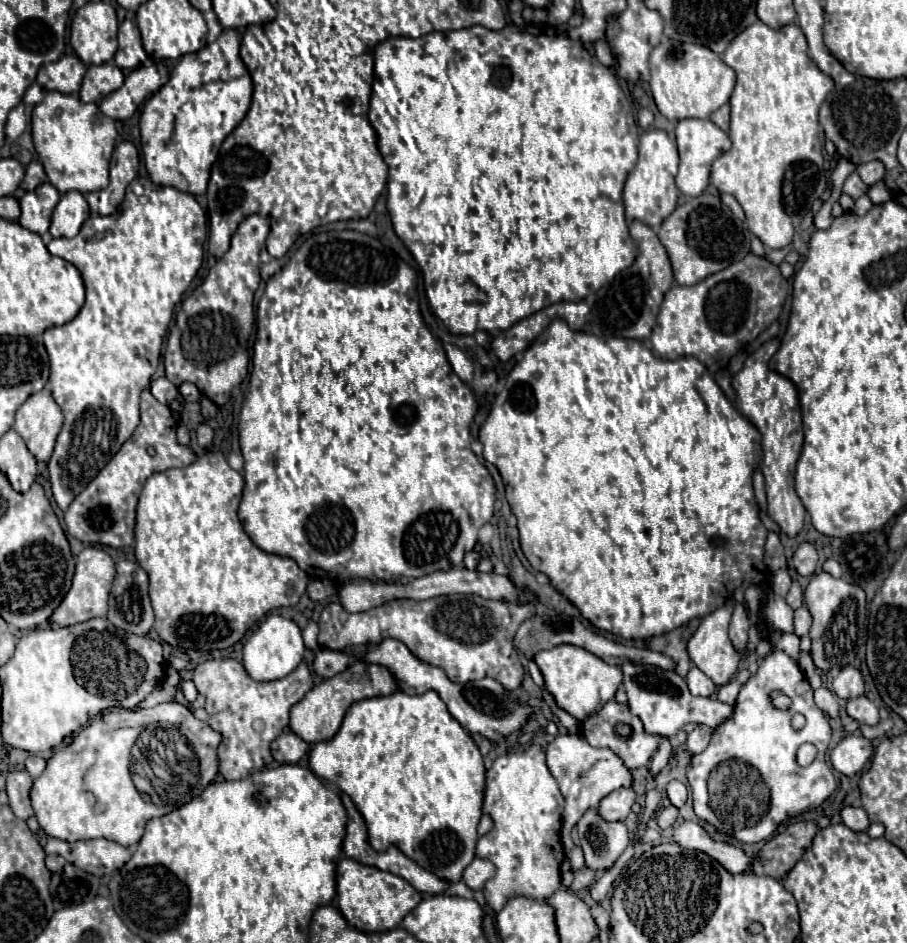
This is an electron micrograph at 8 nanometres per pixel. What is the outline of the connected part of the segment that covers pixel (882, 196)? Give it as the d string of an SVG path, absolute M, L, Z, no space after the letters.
M874 185L874 189L868 189L868 197L874 205L880 205L880 203L886 203L890 199L890 191L886 189L886 185Z

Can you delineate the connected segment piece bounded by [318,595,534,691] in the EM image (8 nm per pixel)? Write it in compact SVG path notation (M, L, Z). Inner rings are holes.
M444 595L426 601L392 601L366 613L346 613L338 601L328 605L320 619L320 647L342 651L350 645L372 645L386 637L402 641L414 657L440 667L454 683L468 683L484 677L496 679L504 689L516 691L522 685L524 669L512 645L518 625L534 615L534 603L506 603L480 595Z

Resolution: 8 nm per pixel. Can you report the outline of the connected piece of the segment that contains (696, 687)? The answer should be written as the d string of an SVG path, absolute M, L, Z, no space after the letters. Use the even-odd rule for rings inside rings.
M692 667L686 675L686 683L688 683L688 689L690 693L694 695L702 695L702 697L710 697L716 693L716 685L698 669L698 667Z

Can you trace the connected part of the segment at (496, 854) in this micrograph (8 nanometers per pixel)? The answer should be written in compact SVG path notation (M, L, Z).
M530 745L526 751L500 755L492 763L492 767L486 773L486 795L482 811L494 819L494 829L478 839L476 855L482 859L490 859L496 865L496 875L484 885L486 901L494 911L502 909L504 905L502 899L522 895L542 901L550 897L550 893L562 887L560 881L560 863L564 859L564 849L560 841L562 809L564 809L564 797L546 765L546 755L540 745Z

